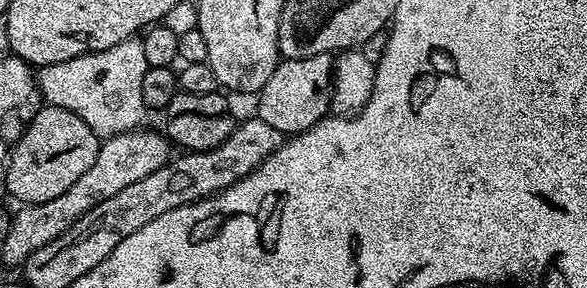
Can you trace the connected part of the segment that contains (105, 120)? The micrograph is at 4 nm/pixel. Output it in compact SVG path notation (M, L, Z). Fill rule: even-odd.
M131 39L104 51L76 55L76 59L64 59L64 63L41 66L36 73L36 84L45 104L64 107L64 111L80 115L100 139L105 139L137 129L145 122L142 120L148 116L148 110L140 83L147 67L141 40Z

